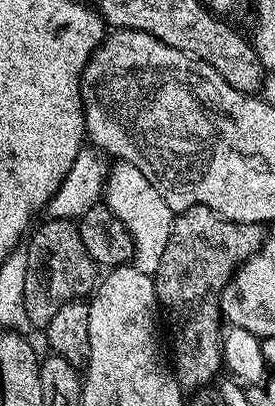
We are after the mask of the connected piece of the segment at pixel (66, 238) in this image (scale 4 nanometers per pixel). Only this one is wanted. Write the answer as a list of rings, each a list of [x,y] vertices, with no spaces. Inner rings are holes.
[[[49,217],[47,221],[31,231],[24,258],[24,307],[32,328],[48,327],[62,304],[87,299],[98,285],[98,267],[82,244],[79,225],[67,218]]]

